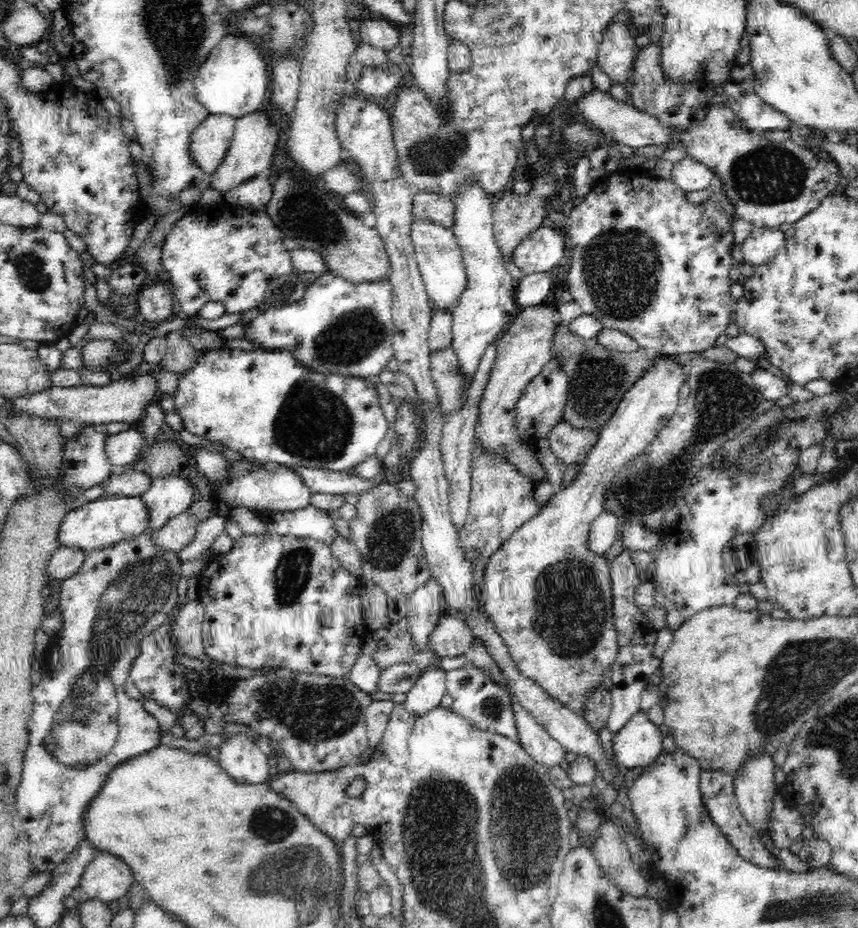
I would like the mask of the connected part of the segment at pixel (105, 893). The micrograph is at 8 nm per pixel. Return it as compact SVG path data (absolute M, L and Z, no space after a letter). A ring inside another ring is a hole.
M96 852L82 873L79 886L86 898L108 903L122 901L134 880L131 868L121 858Z

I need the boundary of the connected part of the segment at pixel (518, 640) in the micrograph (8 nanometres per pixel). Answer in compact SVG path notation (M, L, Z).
M672 355L658 356L647 366L647 370L644 371L642 376L640 376L640 378L638 378L638 380L626 391L626 394L618 403L614 414L603 428L601 428L597 442L593 446L591 452L586 455L585 465L582 466L581 473L577 474L571 484L568 484L565 488L557 489L555 495L546 503L546 506L538 511L537 516L534 516L534 518L526 522L518 530L515 530L514 534L510 536L510 539L506 540L502 544L502 547L487 560L484 568L482 605L488 620L496 629L496 632L502 637L506 649L510 652L510 659L517 665L521 674L533 680L544 690L544 692L546 692L546 694L549 694L554 700L559 700L562 704L565 704L567 708L578 716L583 716L583 700L589 688L592 685L599 685L599 683L602 682L602 678L610 672L619 654L618 631L616 631L616 627L614 627L614 611L612 611L613 589L611 582L611 566L605 556L597 556L593 554L593 551L589 548L589 530L592 522L598 518L600 514L604 513L603 495L606 494L611 480L618 474L623 464L630 462L632 458L636 458L636 456L654 440L659 430L662 430L662 427L666 426L670 418L673 417L674 411L681 401L679 392L682 383L688 380L688 375L682 371L683 366L684 363L679 362L677 356Z

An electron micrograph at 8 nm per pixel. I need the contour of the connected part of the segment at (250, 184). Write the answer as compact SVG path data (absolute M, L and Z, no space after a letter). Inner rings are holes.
M259 175L258 177L237 186L234 190L228 190L224 199L237 207L242 206L250 211L264 212L270 197L272 196L270 182Z

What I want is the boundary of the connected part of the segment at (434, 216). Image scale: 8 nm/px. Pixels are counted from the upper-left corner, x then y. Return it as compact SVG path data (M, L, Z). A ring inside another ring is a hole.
M416 191L413 197L413 214L418 219L428 219L450 229L453 228L455 204L441 194Z

